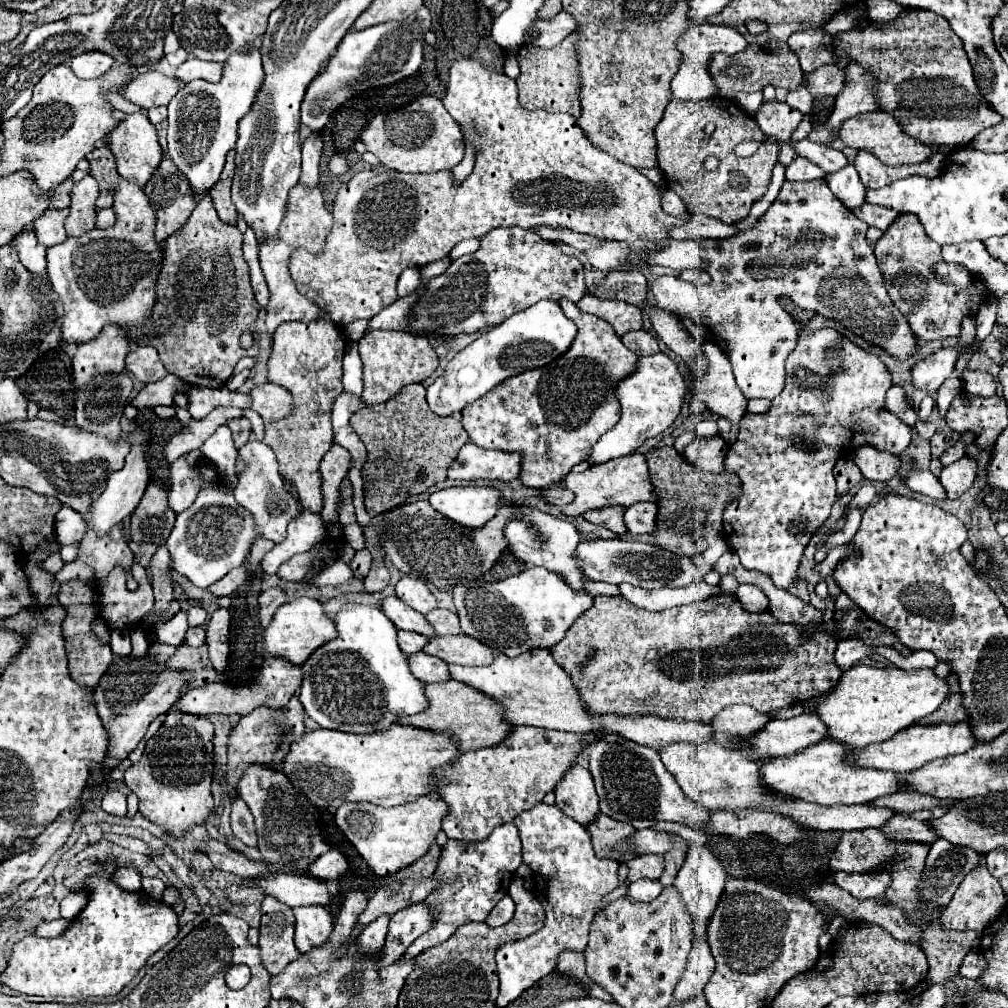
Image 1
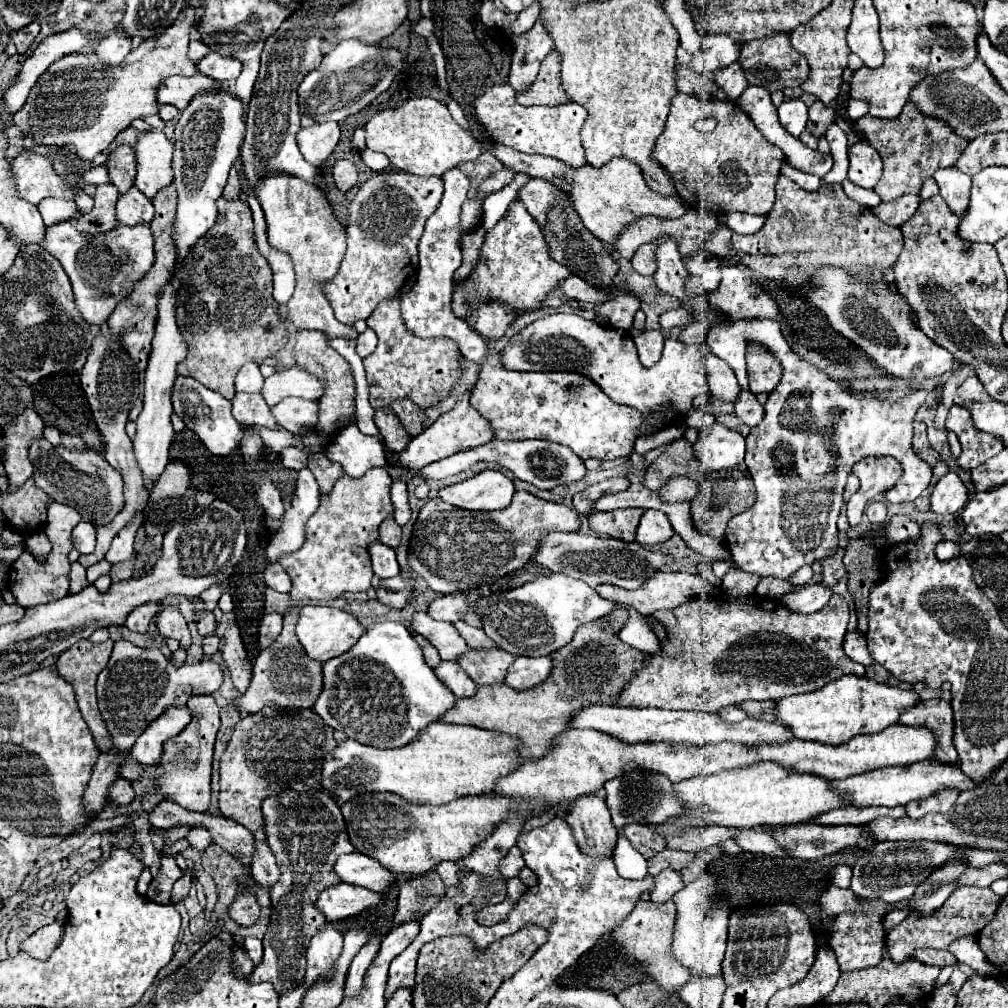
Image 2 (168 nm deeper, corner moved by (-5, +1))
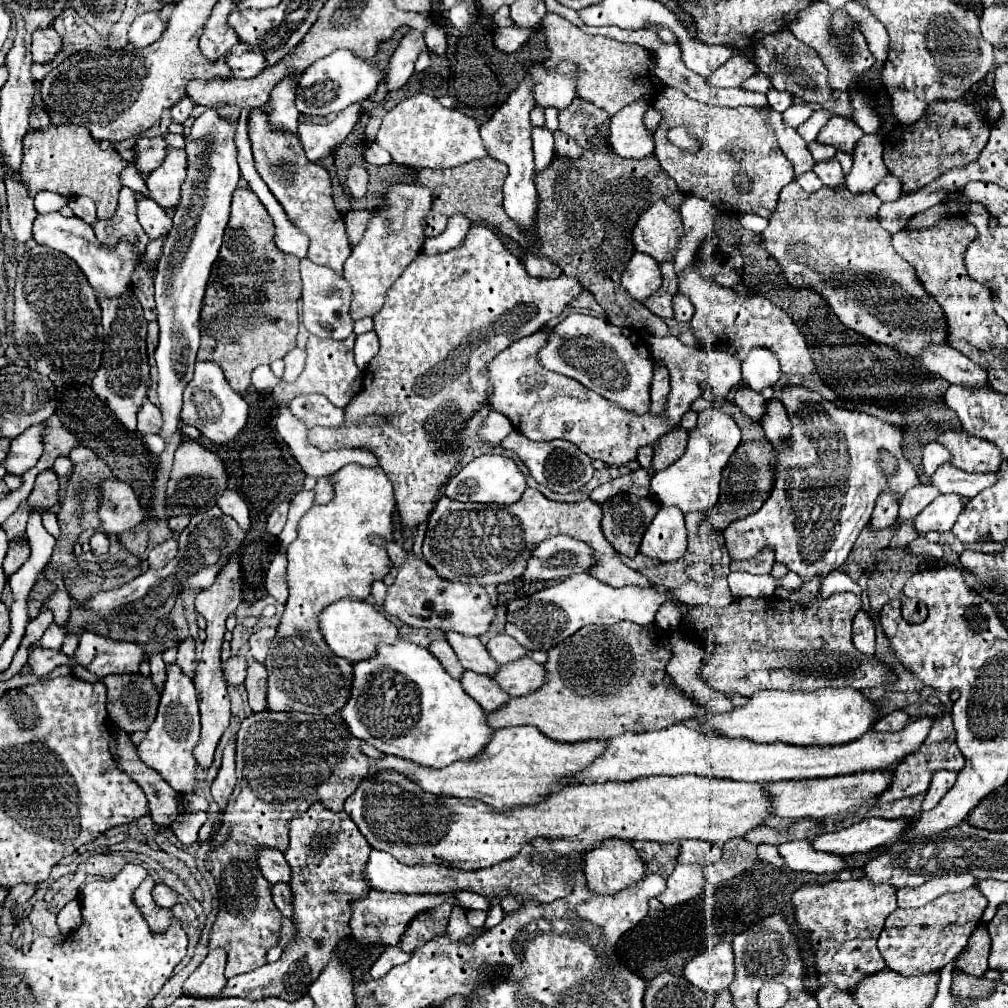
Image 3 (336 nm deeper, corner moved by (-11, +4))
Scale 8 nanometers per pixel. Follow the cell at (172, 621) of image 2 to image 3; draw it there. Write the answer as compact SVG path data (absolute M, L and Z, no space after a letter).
M186 637L180 641L178 645L178 659L176 663L182 667L182 671L186 675L194 675L194 669L196 669L196 653L194 653L194 639L192 637Z

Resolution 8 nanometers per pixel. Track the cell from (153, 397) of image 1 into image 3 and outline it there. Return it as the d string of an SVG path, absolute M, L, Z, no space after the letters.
M146 399L142 409L138 411L138 431L140 433L158 433L160 427L162 427L160 411L158 411L158 407L154 403L150 403Z

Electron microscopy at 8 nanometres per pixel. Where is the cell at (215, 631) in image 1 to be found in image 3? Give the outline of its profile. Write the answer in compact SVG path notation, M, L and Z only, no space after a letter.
M254 659L248 661L246 667L246 691L248 691L248 703L252 711L264 711L266 709L266 667Z

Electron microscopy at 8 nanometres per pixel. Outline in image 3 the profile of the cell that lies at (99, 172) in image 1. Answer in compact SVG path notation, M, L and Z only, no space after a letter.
M140 137L138 139L138 143L134 147L134 153L136 153L134 167L138 169L142 179L146 179L150 171L154 171L158 165L162 165L166 149L168 149L168 145L162 137L154 137L154 139Z

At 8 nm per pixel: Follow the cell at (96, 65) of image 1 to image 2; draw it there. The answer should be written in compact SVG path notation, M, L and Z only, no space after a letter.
M112 32L98 44L94 54L104 64L114 66L114 64L120 64L128 56L130 50L132 50L132 38L128 34L122 34L122 32Z

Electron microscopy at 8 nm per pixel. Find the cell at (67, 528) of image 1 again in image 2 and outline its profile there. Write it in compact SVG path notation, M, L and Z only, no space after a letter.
M80 522L72 532L72 542L80 554L90 554L96 548L96 528L88 522Z

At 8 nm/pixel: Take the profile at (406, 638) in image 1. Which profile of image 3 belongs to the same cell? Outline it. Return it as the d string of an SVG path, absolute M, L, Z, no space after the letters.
M434 639L428 649L432 651L432 655L442 663L442 667L444 667L452 677L460 679L460 675L462 675L464 669L462 669L462 665L460 665L456 653L452 651L452 647L450 647L444 639Z

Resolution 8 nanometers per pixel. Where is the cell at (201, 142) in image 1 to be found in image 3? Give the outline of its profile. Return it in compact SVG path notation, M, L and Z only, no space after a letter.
M206 109L196 117L186 139L188 175L182 183L182 197L174 211L174 225L166 237L162 259L154 275L156 309L160 325L160 341L156 347L158 365L158 409L162 413L160 437L170 441L180 429L182 391L192 379L196 351L200 341L200 307L210 277L210 269L218 257L222 235L230 217L232 191L238 185L238 149L234 143L236 123L220 117L216 109Z

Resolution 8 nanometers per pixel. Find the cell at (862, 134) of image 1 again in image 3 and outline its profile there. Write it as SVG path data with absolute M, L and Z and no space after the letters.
M970 95L946 105L936 105L934 101L928 105L926 117L918 119L914 125L898 125L888 135L884 143L884 163L888 171L902 181L902 191L914 193L940 177L940 173L974 161L984 149L988 137L990 127Z

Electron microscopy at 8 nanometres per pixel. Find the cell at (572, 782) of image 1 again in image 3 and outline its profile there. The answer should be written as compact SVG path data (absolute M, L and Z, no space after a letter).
M610 839L584 853L588 887L598 893L612 893L644 877L644 863L630 841Z

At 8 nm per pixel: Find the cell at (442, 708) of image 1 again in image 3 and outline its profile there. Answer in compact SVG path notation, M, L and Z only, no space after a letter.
M620 621L614 625L590 625L582 627L578 633L558 643L548 651L546 661L546 681L542 689L528 693L526 697L514 697L500 709L486 713L488 725L492 729L510 727L510 725L534 725L542 735L560 741L560 743L578 743L604 737L616 737L624 731L654 731L664 729L666 725L682 723L690 717L708 715L706 709L694 705L686 699L684 693L670 685L664 685L664 667L670 661L670 635L664 635L656 625L636 625L630 621Z

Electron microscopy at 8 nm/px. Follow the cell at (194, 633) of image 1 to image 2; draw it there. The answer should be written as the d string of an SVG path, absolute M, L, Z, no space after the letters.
M206 636L206 638L202 638L202 648L204 648L204 654L208 658L214 656L220 650L220 638L218 636Z

